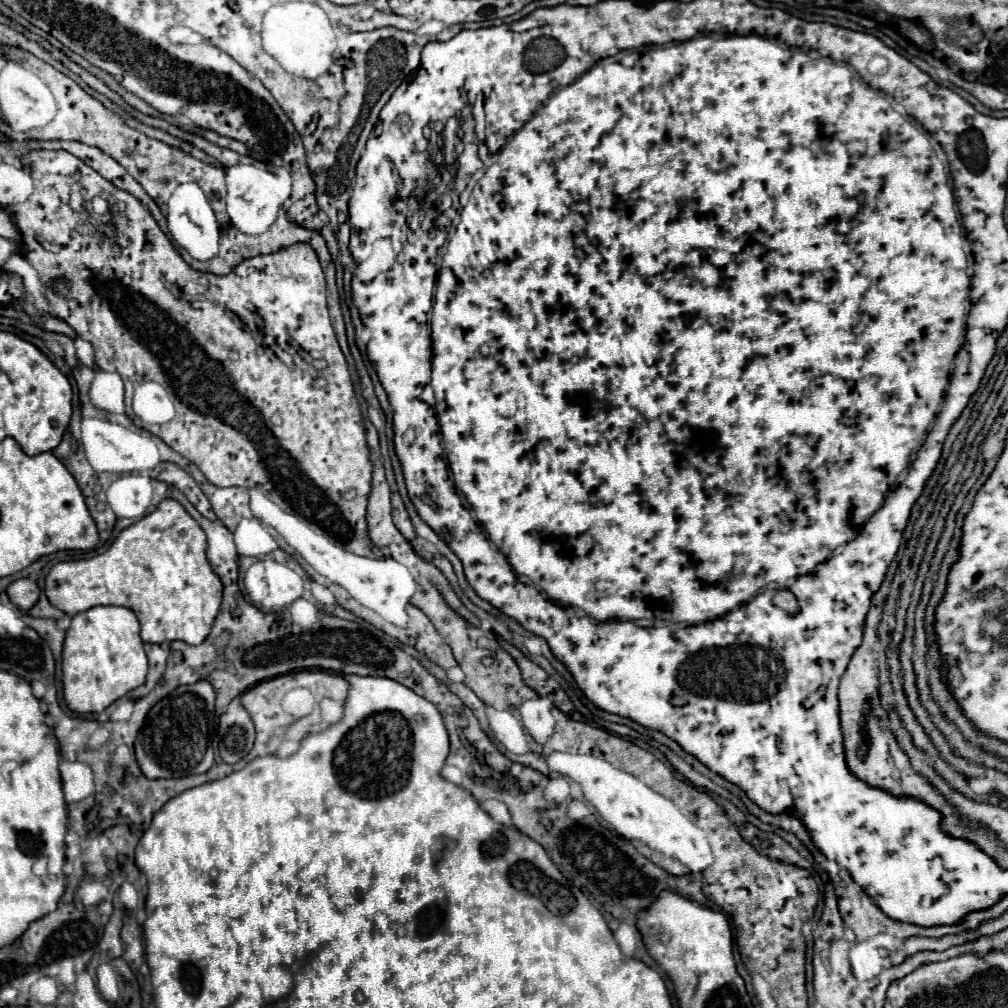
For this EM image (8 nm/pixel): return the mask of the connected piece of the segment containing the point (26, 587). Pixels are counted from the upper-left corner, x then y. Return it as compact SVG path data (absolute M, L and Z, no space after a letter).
M22 578L22 580L12 582L8 586L6 594L8 594L8 598L10 598L10 602L14 606L18 606L20 610L30 610L36 604L36 600L38 600L40 590L38 590L36 582L32 582L28 578Z

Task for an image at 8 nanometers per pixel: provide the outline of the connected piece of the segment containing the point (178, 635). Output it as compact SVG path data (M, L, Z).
M162 500L152 514L124 528L106 552L84 560L56 564L46 576L44 592L50 604L68 616L76 616L100 604L124 606L136 614L142 628L142 640L152 644L174 640L194 646L202 644L222 604L222 582L206 558L206 536L176 500Z

